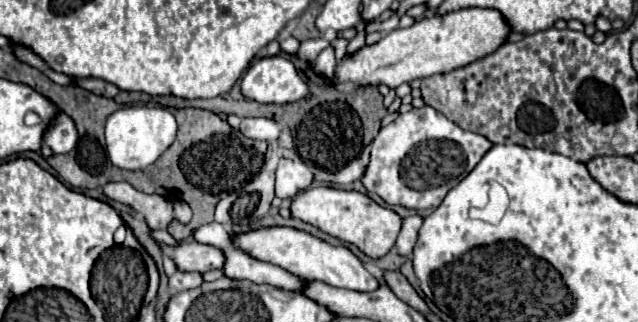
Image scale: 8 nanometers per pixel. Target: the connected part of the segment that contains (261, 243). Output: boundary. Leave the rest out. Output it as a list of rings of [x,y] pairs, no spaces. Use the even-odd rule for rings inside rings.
[[[260,227],[246,233],[238,233],[232,237],[240,251],[248,251],[248,255],[256,255],[256,259],[278,265],[302,279],[308,281],[324,281],[332,287],[346,287],[356,291],[374,291],[378,289],[378,279],[370,275],[352,251],[346,247],[334,247],[306,231],[298,231],[294,227]]]

